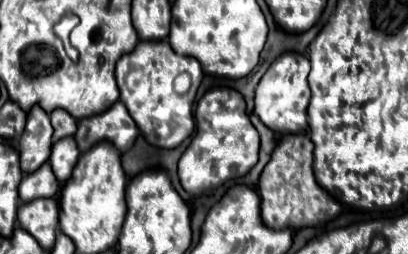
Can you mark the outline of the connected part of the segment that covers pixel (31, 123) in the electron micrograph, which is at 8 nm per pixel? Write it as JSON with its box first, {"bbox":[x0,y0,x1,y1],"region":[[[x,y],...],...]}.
{"bbox":[18,106,52,174],"region":[[[32,106],[32,110],[28,112],[24,134],[20,138],[20,146],[18,146],[22,172],[30,174],[38,170],[48,160],[50,148],[52,148],[50,116],[40,106]]]}

